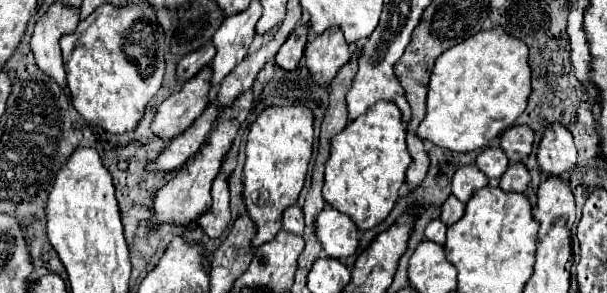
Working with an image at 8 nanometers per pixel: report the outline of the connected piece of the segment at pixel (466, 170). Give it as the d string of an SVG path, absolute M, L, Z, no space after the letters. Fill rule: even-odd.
M465 165L455 171L451 181L451 191L461 203L467 203L475 191L487 185L489 185L489 179L475 165Z

